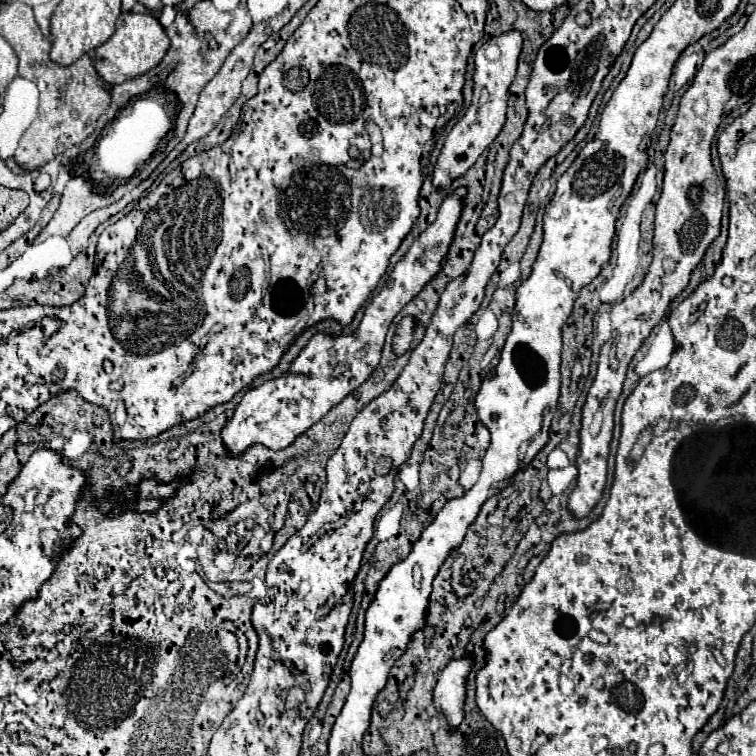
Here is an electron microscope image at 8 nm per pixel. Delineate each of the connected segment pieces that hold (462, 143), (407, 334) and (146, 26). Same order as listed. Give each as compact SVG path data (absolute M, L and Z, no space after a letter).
M506 32L500 34L496 38L490 38L482 44L482 48L476 52L476 70L474 70L474 100L468 108L468 112L464 114L464 118L460 118L446 136L444 148L438 156L438 164L434 170L434 178L432 184L436 190L446 190L452 182L448 180L442 186L442 180L446 180L448 176L464 176L474 162L478 160L478 156L496 140L496 136L500 134L504 122L506 122L506 102L508 102L508 86L512 84L514 76L516 76L516 62L518 62L518 54L522 50L522 40L520 40L520 32Z
M402 318L398 324L398 332L394 336L394 352L396 354L404 354L410 346L412 340L412 328L414 328L414 318Z
M122 12L116 20L116 32L108 42L96 48L96 72L102 76L108 84L122 84L126 80L138 78L146 74L148 70L156 68L164 54L170 48L170 40L160 26L160 22L150 14L136 14L136 12Z

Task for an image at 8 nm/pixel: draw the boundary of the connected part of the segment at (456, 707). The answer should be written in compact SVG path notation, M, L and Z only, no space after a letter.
M470 658L452 660L444 670L434 688L434 706L446 714L448 724L456 728L464 718L464 696L466 696L466 676L472 668Z

